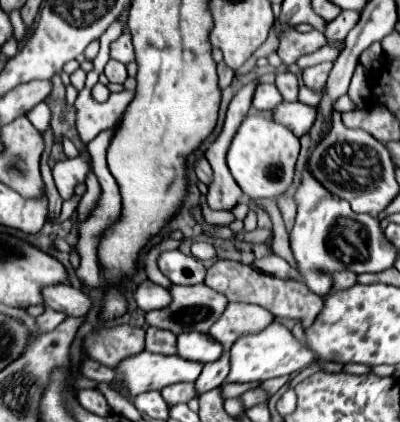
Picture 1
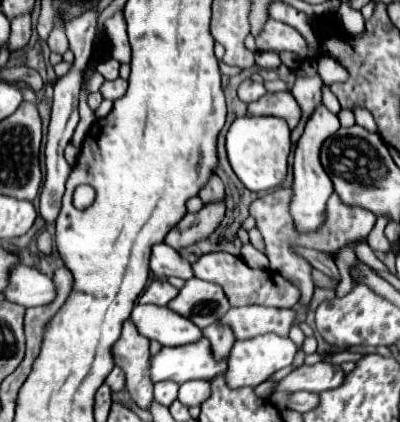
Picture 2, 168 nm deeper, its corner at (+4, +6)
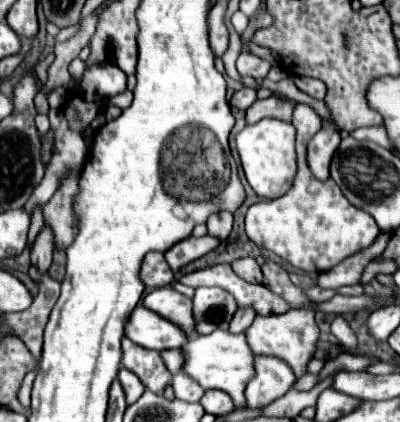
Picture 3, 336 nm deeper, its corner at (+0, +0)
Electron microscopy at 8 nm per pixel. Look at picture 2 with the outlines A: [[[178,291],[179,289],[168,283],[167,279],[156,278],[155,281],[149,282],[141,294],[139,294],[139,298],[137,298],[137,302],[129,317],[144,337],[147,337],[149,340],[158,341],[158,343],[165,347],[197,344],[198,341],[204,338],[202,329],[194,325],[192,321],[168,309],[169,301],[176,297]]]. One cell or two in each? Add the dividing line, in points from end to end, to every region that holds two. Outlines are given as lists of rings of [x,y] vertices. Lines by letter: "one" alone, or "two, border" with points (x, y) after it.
A: two, border (136, 303), (151, 303), (166, 306)

